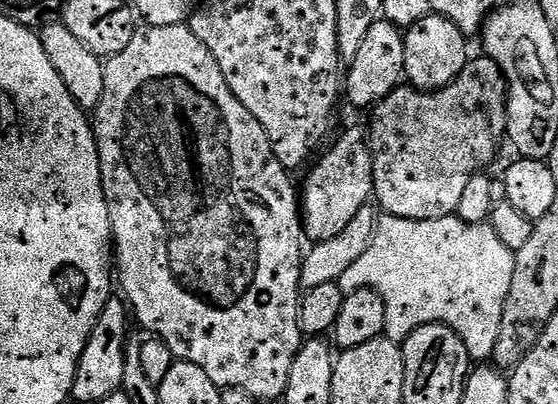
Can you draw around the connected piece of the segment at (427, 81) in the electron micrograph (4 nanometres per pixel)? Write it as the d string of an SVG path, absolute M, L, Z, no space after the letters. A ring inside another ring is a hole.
M427 16L407 25L404 32L406 46L404 74L407 83L419 92L436 92L439 88L450 86L450 82L457 80L464 67L468 65L470 59L468 40L466 33L445 16ZM442 32L444 36L438 36Z

